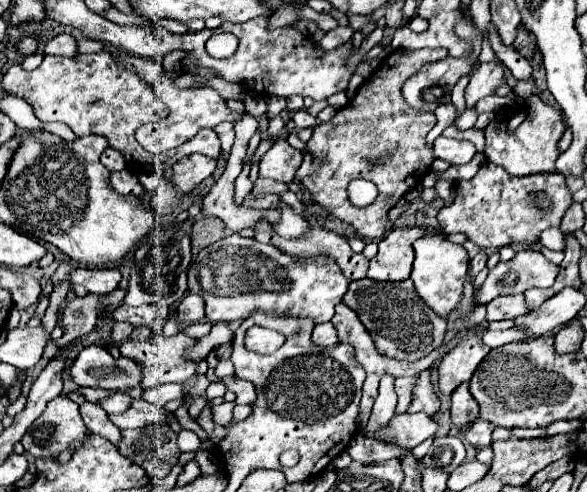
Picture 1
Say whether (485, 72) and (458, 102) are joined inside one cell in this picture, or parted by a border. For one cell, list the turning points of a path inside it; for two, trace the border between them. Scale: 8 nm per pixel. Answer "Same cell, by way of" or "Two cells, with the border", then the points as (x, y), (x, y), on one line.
Two cells, with the border (467, 108), (465, 104), (465, 90), (468, 86), (468, 83), (470, 82), (470, 74)

